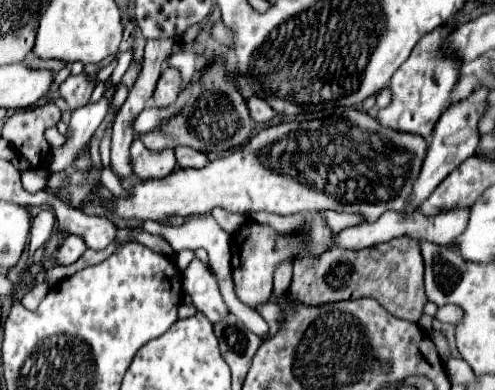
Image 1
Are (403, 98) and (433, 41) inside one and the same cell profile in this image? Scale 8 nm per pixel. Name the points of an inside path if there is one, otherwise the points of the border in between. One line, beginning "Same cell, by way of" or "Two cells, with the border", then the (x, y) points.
Same cell, by way of (412, 65)

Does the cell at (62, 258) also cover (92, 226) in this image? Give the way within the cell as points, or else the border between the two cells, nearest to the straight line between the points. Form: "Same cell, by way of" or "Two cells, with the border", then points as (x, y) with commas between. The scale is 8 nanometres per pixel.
Two cells, with the border (62, 241), (62, 239), (65, 236), (80, 236), (81, 240), (84, 240), (84, 243), (87, 245), (87, 248)

